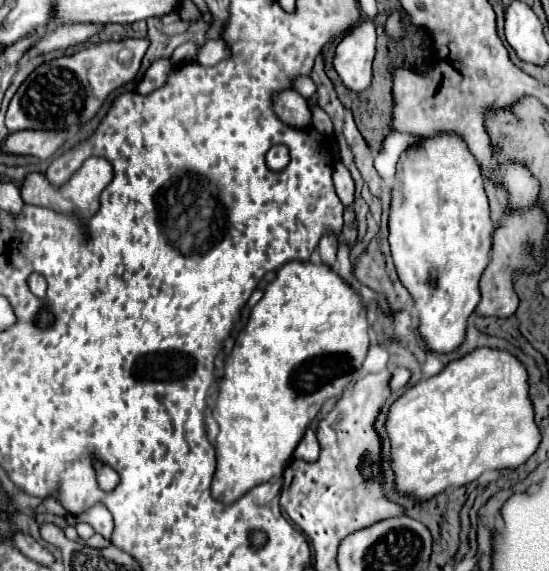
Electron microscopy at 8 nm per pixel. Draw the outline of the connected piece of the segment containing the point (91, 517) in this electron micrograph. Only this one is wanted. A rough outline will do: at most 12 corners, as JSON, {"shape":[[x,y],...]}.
{"shape":[[104,505],[84,515],[66,515],[70,525],[86,521],[104,539],[112,539],[112,515]]}

